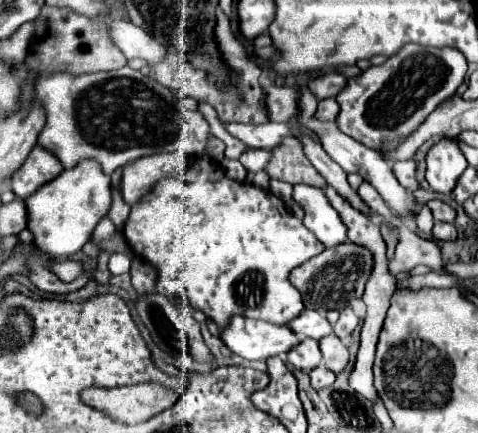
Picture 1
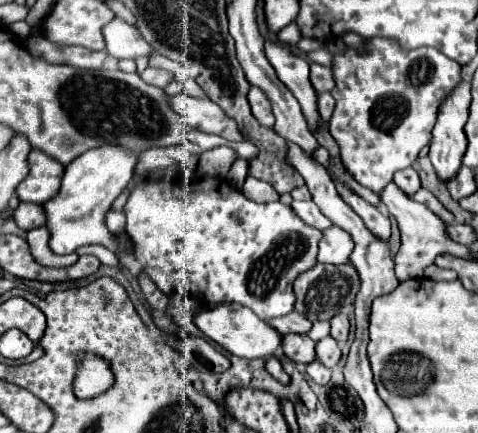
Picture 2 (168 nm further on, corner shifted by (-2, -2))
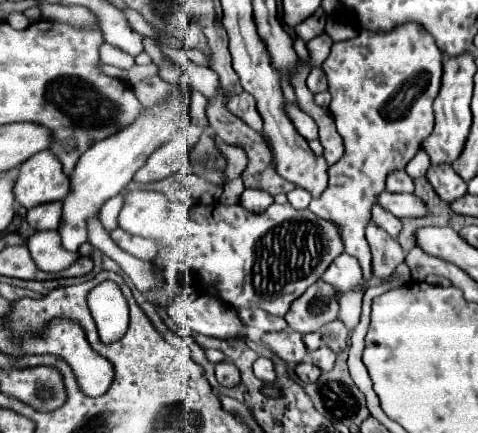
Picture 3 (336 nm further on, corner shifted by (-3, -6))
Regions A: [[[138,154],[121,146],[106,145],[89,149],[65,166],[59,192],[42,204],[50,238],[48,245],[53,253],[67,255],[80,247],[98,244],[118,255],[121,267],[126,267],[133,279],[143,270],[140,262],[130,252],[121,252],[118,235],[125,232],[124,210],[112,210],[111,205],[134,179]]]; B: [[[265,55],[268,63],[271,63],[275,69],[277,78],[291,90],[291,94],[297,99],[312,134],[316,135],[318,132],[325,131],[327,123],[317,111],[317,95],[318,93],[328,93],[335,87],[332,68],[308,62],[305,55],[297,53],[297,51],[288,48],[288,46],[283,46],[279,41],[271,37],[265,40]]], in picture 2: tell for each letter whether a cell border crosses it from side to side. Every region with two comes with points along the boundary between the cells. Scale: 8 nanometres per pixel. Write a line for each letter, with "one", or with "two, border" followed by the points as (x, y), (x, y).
A: two, border (111, 210), (105, 216), (105, 224), (108, 230), (116, 237)
B: two, border (310, 62), (309, 80), (317, 93)

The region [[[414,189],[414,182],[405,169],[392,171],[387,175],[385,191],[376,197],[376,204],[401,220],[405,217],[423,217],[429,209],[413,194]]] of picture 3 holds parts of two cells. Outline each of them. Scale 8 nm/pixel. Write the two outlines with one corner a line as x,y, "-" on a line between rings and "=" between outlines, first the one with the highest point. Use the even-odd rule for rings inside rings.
405,169
390,172
385,182
385,190
389,193
413,194
415,185
=
381,191
376,197
376,204
401,220
405,217
423,217
429,213
429,209
414,194

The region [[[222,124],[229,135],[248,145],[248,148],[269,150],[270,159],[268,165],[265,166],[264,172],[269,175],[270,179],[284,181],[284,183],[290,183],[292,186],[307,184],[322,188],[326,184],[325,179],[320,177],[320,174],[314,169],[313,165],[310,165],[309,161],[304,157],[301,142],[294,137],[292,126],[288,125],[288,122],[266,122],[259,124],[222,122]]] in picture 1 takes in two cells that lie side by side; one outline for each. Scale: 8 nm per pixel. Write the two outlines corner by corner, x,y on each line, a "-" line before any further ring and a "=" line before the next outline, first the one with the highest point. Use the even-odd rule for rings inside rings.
222,122
222,124
229,135
248,145
248,148
273,149
282,138
294,136
292,126
288,125
288,122
266,122
259,124
=
294,136
282,138
278,145
269,149
270,159
264,172
270,179
284,181
295,186
307,184
322,188
325,179
310,165
302,153
301,142

